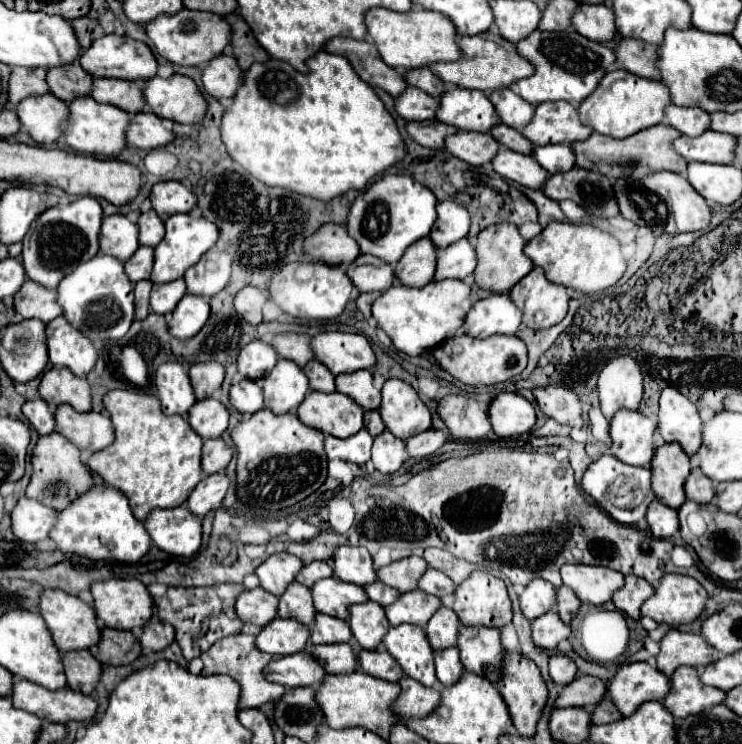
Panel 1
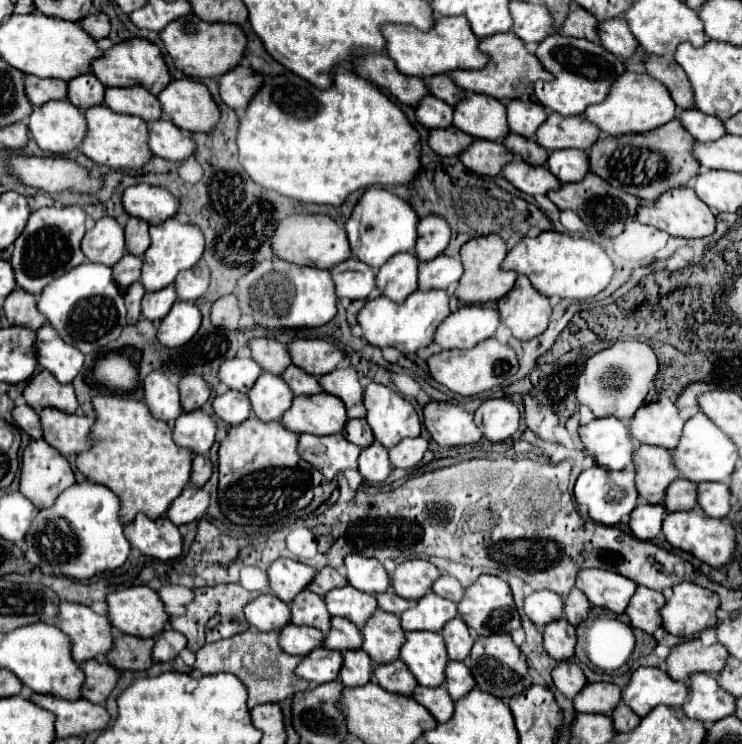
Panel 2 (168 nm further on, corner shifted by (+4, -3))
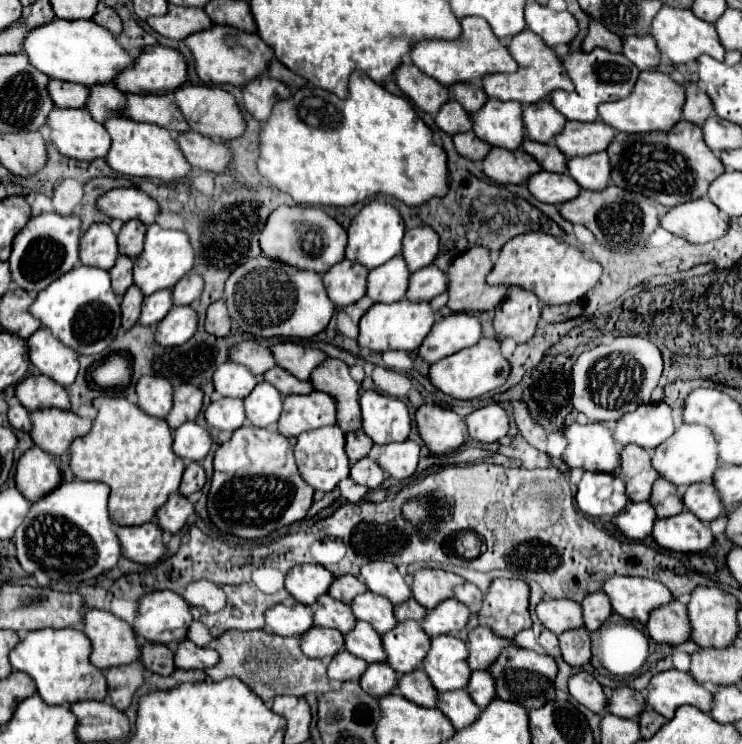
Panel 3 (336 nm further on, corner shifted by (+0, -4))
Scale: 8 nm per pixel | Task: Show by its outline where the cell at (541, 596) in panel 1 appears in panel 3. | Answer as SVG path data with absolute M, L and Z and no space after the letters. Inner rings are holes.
M545 598L537 606L537 616L557 636L563 634L565 630L583 628L583 624L585 624L581 604L575 600L567 600L567 598L561 598L561 600Z

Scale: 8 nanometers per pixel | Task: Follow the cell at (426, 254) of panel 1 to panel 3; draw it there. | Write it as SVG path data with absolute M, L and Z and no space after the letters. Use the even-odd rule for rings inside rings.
M401 256L369 270L367 296L373 302L397 302L405 296L409 284L409 270Z

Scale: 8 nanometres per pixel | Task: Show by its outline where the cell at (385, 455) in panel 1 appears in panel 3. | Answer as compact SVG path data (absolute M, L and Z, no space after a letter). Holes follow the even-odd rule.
M361 458L351 466L351 480L355 484L363 484L367 488L377 488L383 482L383 472L377 468L377 462L373 458Z

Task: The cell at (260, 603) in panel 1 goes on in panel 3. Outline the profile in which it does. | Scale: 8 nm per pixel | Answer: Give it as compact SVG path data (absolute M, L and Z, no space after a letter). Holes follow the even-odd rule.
M283 602L265 614L267 628L273 634L281 636L303 636L309 628L313 628L313 608L301 602Z

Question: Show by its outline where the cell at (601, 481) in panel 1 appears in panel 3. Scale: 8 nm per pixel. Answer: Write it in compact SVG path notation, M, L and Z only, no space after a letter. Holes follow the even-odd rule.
M585 472L577 486L577 506L593 518L615 516L627 506L623 480L615 474Z

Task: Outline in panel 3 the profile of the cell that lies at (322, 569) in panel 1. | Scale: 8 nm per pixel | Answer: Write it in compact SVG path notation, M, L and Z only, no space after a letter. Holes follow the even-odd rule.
M347 574L347 576L339 576L339 578L331 584L329 596L333 596L333 598L349 604L355 596L359 596L359 594L363 594L363 592L367 592L367 590L369 590L369 588L367 588L367 584L365 584L361 578Z

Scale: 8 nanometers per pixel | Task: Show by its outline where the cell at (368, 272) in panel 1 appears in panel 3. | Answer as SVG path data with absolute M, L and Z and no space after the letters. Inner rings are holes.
M341 260L323 274L323 284L329 300L335 306L355 304L365 296L369 270L357 262Z

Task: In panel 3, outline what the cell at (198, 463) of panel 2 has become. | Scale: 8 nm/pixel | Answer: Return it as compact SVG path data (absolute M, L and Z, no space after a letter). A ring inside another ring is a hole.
M189 462L185 472L183 472L183 480L181 480L181 486L179 486L179 494L183 496L189 496L193 492L199 492L205 484L205 470L201 468L201 464L197 462Z

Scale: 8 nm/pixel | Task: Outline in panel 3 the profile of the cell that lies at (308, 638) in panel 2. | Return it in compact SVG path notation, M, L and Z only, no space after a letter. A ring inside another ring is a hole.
M311 628L301 636L301 650L309 658L333 658L345 648L345 636L333 628Z

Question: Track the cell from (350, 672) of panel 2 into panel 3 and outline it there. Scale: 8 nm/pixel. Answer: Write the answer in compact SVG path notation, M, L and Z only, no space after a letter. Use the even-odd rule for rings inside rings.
M387 662L369 664L369 668L359 680L361 688L375 698L391 694L397 688L397 682L399 682L399 674Z

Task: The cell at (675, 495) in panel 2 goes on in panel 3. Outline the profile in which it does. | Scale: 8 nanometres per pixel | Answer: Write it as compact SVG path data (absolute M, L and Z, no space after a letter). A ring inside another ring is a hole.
M657 478L649 496L649 504L655 508L657 518L669 518L679 512L683 512L681 504L681 492L675 484L669 484L667 480Z

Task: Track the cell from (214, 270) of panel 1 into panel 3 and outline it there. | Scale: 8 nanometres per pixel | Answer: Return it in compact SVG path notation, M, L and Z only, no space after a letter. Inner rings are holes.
M189 272L187 276L183 276L175 286L173 286L173 294L171 294L171 300L175 306L189 306L193 304L195 300L199 300L203 292L203 282L197 274Z

